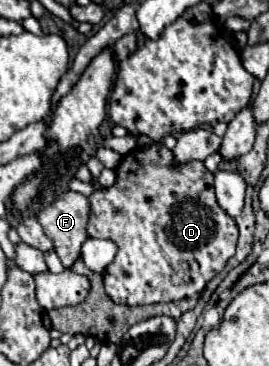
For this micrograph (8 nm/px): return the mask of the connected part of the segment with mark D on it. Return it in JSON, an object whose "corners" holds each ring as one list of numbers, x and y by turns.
{"corners":[[162,145,134,149,124,155,116,169,116,183,108,189,94,191,90,199,88,235,112,239,118,243,118,255,106,267,104,287,114,303,150,305,168,303,184,297,198,297,206,283,218,275,226,261,236,253,236,221,218,207,212,191,214,175,200,161,174,165,174,155]]}

